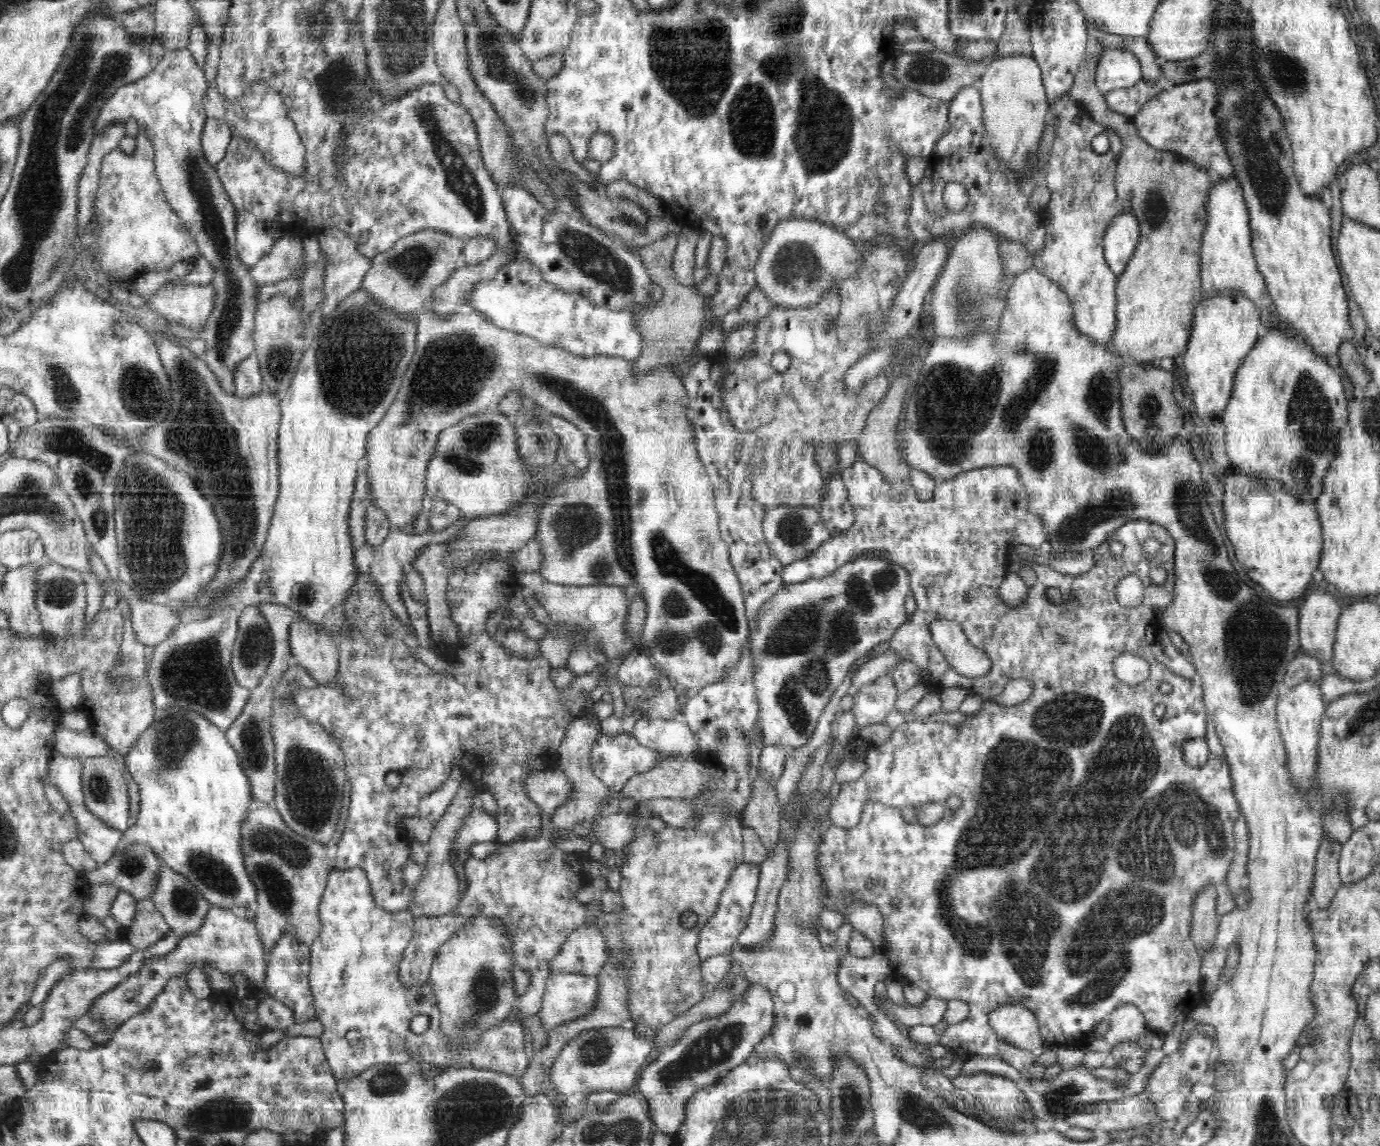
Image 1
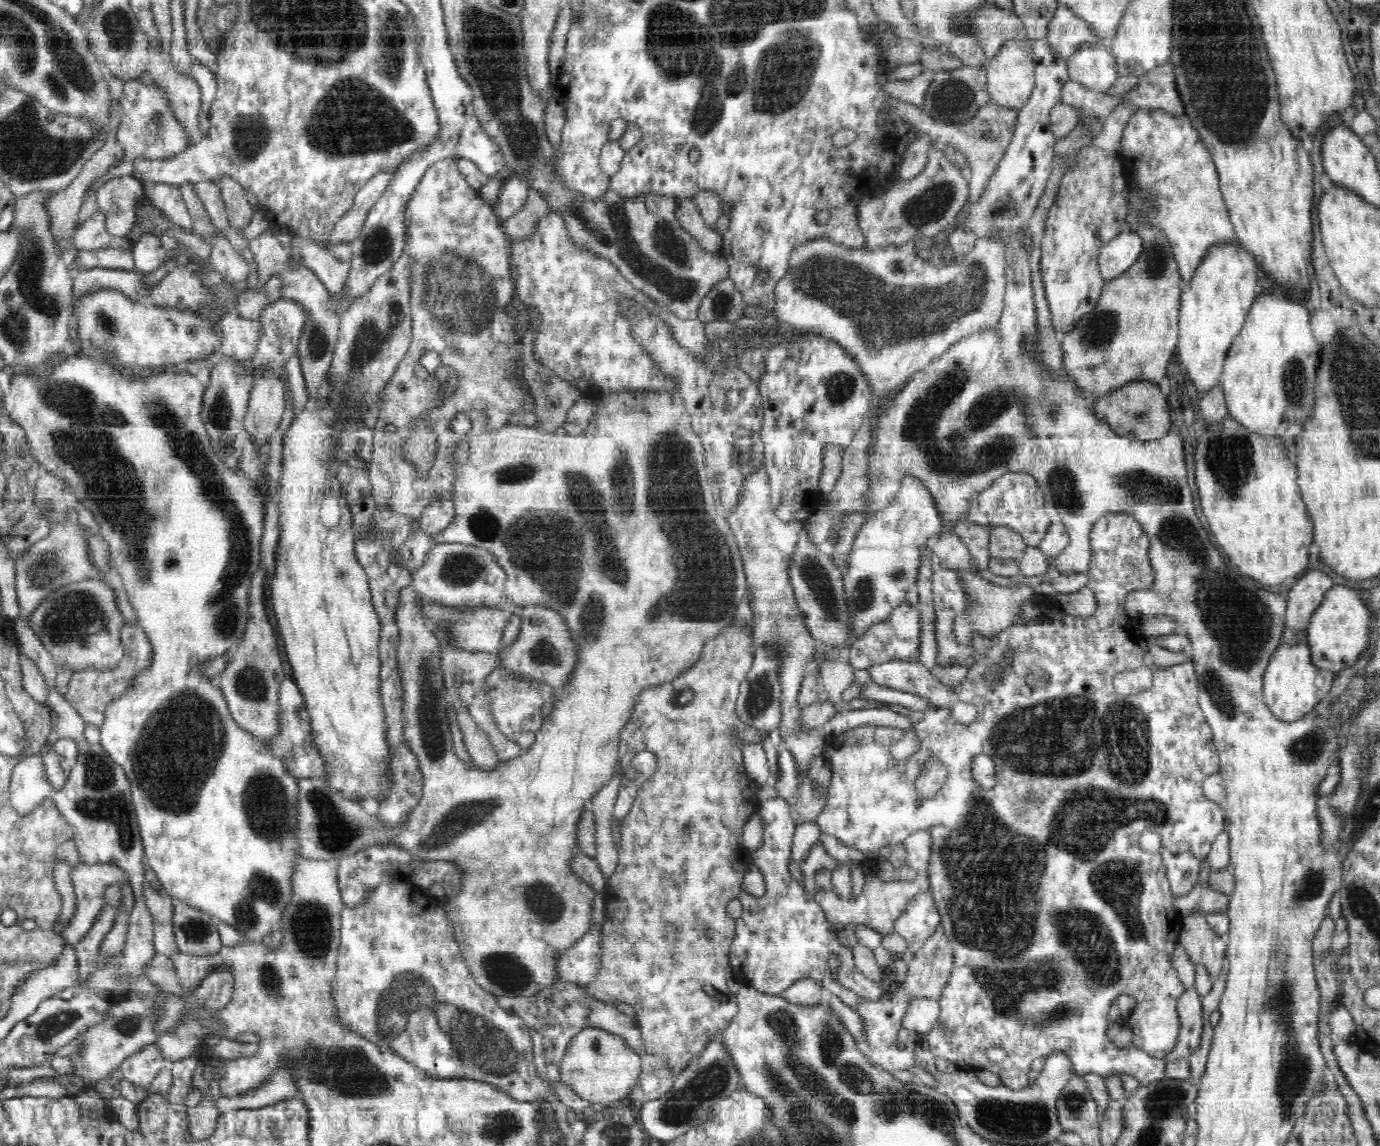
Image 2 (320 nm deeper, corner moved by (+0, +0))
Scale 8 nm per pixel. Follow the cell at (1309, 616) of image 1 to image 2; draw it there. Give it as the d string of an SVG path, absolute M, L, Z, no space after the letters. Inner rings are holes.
M1318 570L1302 576L1288 592L1286 627L1295 631L1306 630L1311 614L1318 608L1326 592L1335 585L1330 576Z

